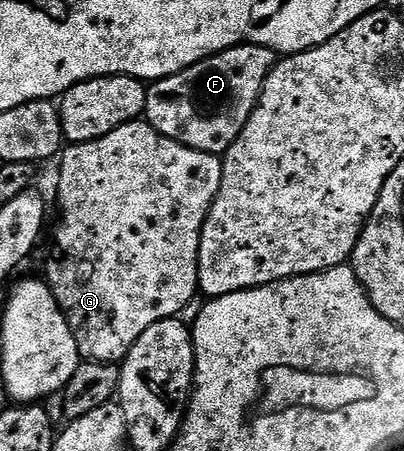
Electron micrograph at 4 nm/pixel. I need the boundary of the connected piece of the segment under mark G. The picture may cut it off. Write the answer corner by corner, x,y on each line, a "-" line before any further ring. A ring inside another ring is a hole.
146,120
127,122
118,128
114,128
114,132
110,132
101,138
69,145
59,155
59,162
60,223
57,224
56,235
52,238
52,251
48,254
46,281
70,324
70,332
74,332
74,340
80,349
81,359
119,364
124,361
124,357
128,355
130,348
134,348
138,336
142,336
142,332
146,332
146,328
150,328
150,324
158,324
158,320
183,315
182,312
191,304
192,297
197,297
200,284
198,280
200,237
202,236
202,228
208,219
212,202
220,191
224,163
217,155
183,146
166,136
162,136

